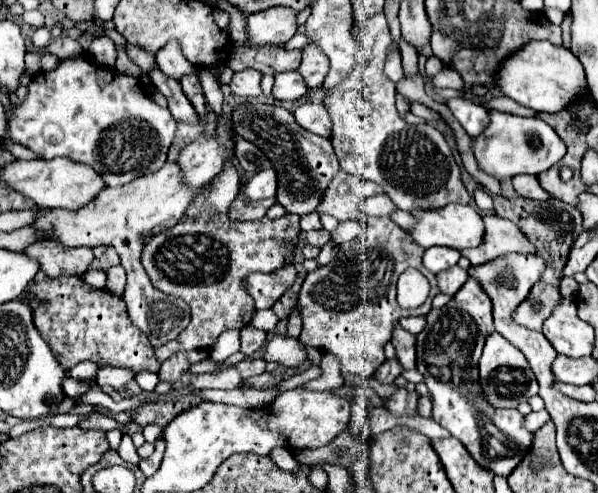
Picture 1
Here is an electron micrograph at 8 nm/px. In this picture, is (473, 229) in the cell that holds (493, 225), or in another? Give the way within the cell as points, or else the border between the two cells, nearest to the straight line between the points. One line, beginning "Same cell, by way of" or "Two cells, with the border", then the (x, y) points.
Two cells, with the border (460, 251), (464, 248), (479, 246), (482, 243), (482, 238), (484, 237), (484, 223), (481, 217), (481, 212)

